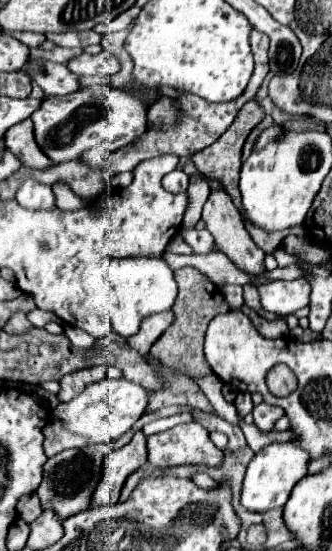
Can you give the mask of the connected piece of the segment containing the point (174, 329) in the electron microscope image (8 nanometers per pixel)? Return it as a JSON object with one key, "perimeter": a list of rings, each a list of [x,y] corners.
{"perimeter":[[[181,268],[175,272],[175,280],[179,286],[179,294],[173,304],[175,312],[175,322],[167,328],[167,332],[153,344],[151,354],[159,358],[159,362],[173,370],[173,372],[183,372],[187,376],[205,376],[211,374],[211,368],[207,366],[207,360],[203,358],[203,338],[207,324],[211,318],[215,318],[221,312],[229,312],[229,304],[223,300],[219,288],[201,272],[195,268]]]}

